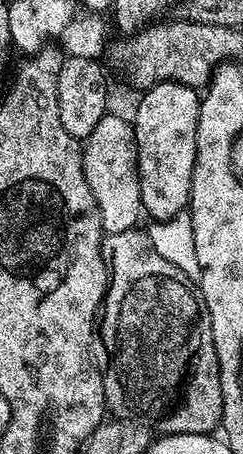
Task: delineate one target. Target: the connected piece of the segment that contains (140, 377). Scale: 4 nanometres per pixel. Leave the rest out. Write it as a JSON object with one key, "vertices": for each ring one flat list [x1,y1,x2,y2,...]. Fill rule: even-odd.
{"vertices":[[140,228,104,234,101,253,109,271,109,288,99,317,99,337,109,348,109,362,103,365,106,410,114,418,137,422,161,435,212,434,213,428,221,425,223,395,205,300,194,286,189,286,181,265,167,263,150,243,148,232]]}

